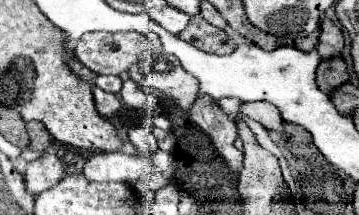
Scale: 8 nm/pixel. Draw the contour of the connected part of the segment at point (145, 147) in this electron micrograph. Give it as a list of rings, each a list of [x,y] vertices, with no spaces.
[[[131,128],[129,130],[129,140],[137,148],[139,156],[153,154],[157,150],[157,140],[155,140],[151,128]]]

